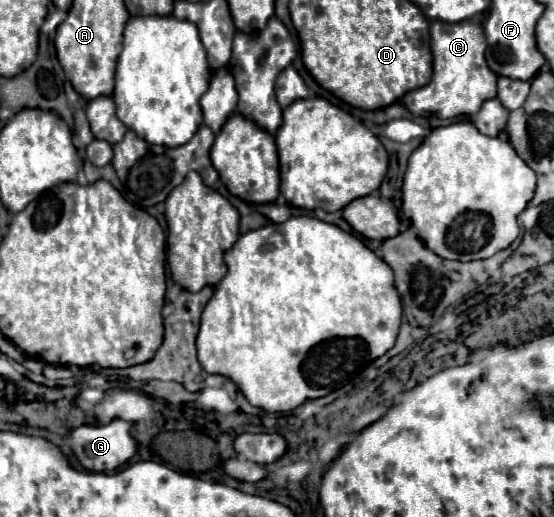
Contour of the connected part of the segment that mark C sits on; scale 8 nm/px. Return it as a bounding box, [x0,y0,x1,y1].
[403,20,497,118]

